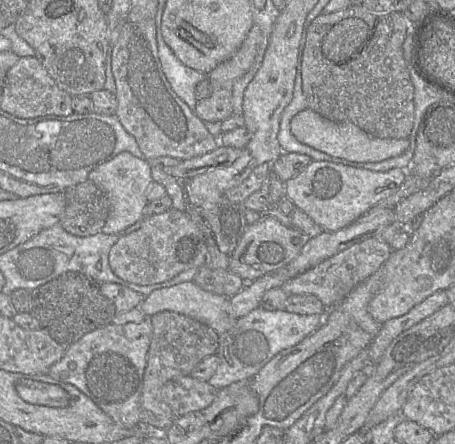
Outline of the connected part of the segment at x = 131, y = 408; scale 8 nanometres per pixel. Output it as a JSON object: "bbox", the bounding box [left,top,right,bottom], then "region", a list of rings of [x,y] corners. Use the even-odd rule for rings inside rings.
{"bbox":[48,319,152,427],"region":[[[148,319],[141,323],[111,323],[67,346],[63,357],[50,367],[48,375],[75,386],[118,426],[136,427],[140,424],[143,374],[151,336],[152,327]]]}

